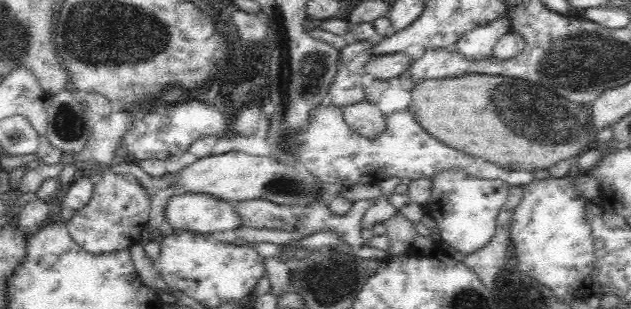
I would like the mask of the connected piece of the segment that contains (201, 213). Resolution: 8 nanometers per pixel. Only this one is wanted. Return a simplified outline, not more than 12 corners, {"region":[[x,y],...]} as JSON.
{"region":[[208,194],[173,196],[164,217],[198,236],[240,227],[233,205]]}

